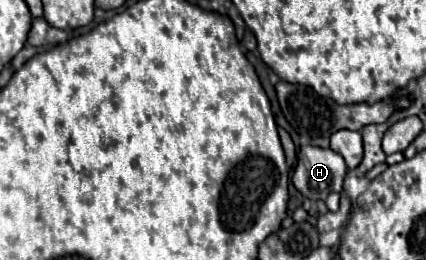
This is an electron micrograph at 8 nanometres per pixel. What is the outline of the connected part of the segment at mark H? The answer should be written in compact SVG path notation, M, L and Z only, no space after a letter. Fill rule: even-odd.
M302 146L294 166L292 184L310 200L326 200L330 192L342 192L346 164L330 148Z

